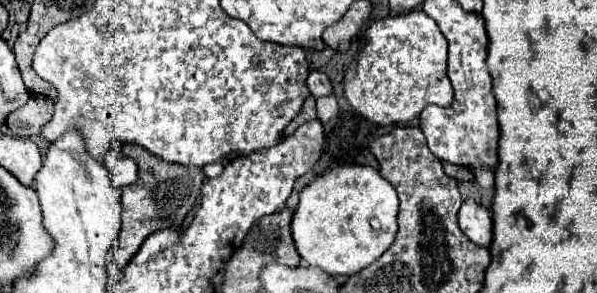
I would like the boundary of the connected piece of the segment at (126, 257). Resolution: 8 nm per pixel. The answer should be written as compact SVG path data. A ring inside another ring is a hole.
M124 145L124 155L134 157L138 165L138 183L120 189L122 201L122 229L116 237L116 245L112 247L112 255L116 259L118 269L126 269L130 259L138 253L140 245L146 241L148 235L162 229L176 229L188 211L194 207L196 197L200 195L200 187L204 181L204 173L200 167L184 167L176 163L164 163L160 157L154 157L144 147L138 145Z

